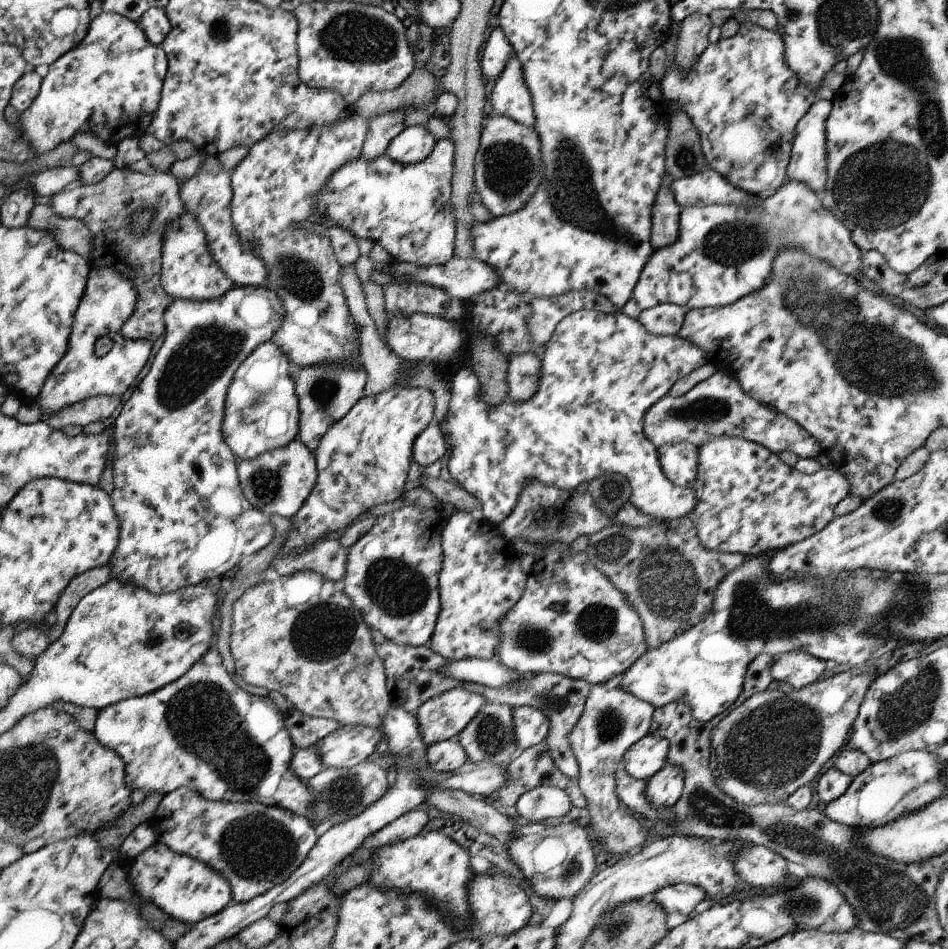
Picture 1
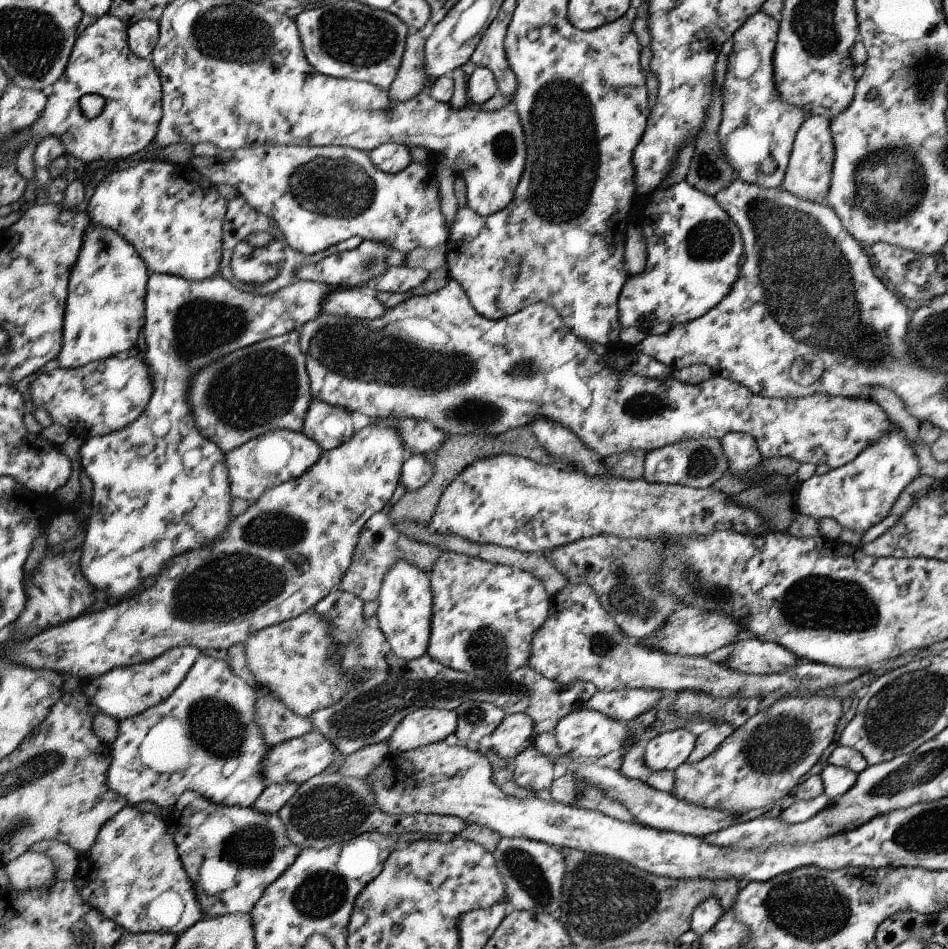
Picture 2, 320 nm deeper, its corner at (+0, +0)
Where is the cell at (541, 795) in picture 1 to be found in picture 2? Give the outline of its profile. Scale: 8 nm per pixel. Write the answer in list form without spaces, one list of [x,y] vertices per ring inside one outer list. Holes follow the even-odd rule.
[[[536,741],[522,749],[513,762],[513,779],[524,788],[532,790],[536,796],[547,796],[554,780],[556,758],[537,749]]]

